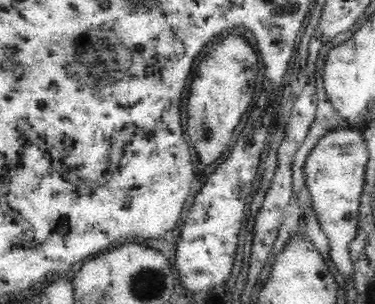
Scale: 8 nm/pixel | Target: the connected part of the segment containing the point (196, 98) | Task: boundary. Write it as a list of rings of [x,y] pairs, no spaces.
[[[225,35],[217,39],[209,55],[203,61],[199,61],[187,99],[189,107],[185,133],[197,149],[197,155],[203,165],[211,165],[213,161],[217,161],[231,143],[233,131],[253,99],[255,73],[257,53],[241,35]]]

